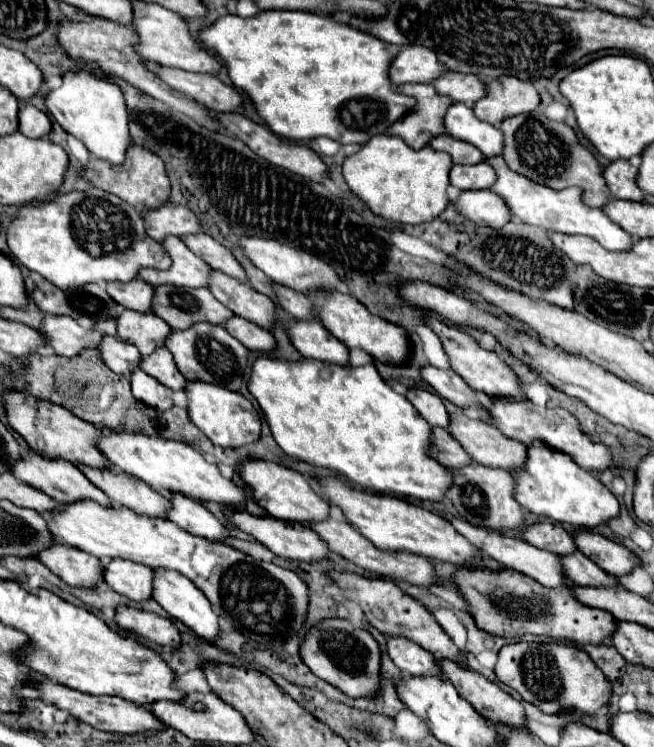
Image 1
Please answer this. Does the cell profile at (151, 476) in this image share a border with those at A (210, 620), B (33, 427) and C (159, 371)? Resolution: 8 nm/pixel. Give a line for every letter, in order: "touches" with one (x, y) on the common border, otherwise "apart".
A: apart
B: touches (105, 454)
C: apart

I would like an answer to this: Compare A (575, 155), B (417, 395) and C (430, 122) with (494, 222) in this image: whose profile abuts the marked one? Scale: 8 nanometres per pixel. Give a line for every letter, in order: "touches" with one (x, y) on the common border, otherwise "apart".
A: apart
B: apart
C: apart

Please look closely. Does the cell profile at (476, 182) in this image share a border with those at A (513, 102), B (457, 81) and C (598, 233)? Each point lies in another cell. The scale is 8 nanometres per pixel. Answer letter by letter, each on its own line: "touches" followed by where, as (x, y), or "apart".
A: apart
B: apart
C: touches (494, 172)

